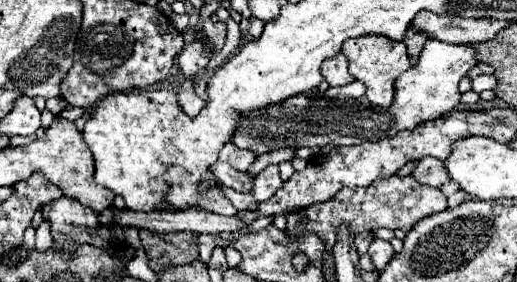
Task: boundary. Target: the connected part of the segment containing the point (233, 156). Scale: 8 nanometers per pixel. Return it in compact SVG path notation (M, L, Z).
M228 142L226 146L222 146L218 158L224 160L224 162L228 162L228 164L232 164L234 170L246 172L248 166L256 160L256 154L252 154L250 150L240 150L240 148L236 148L232 142Z

